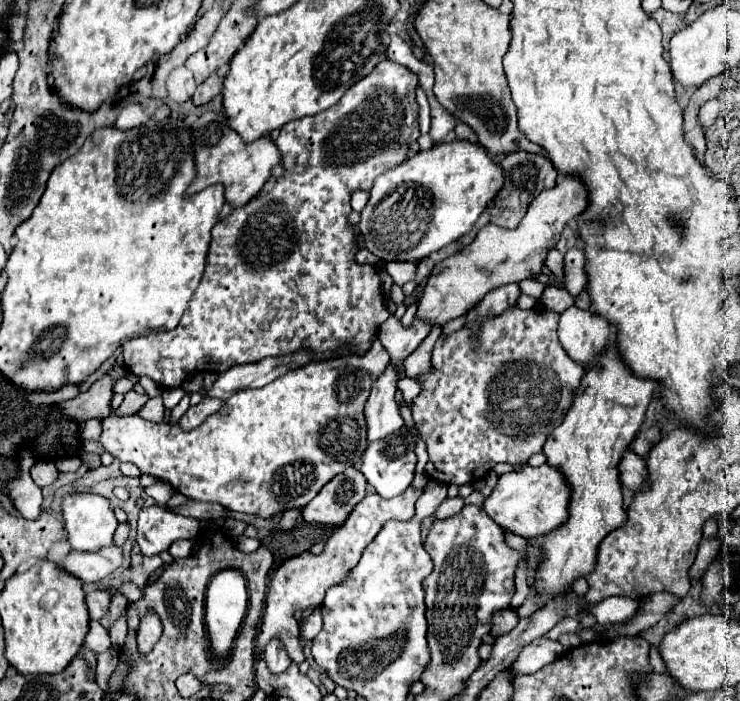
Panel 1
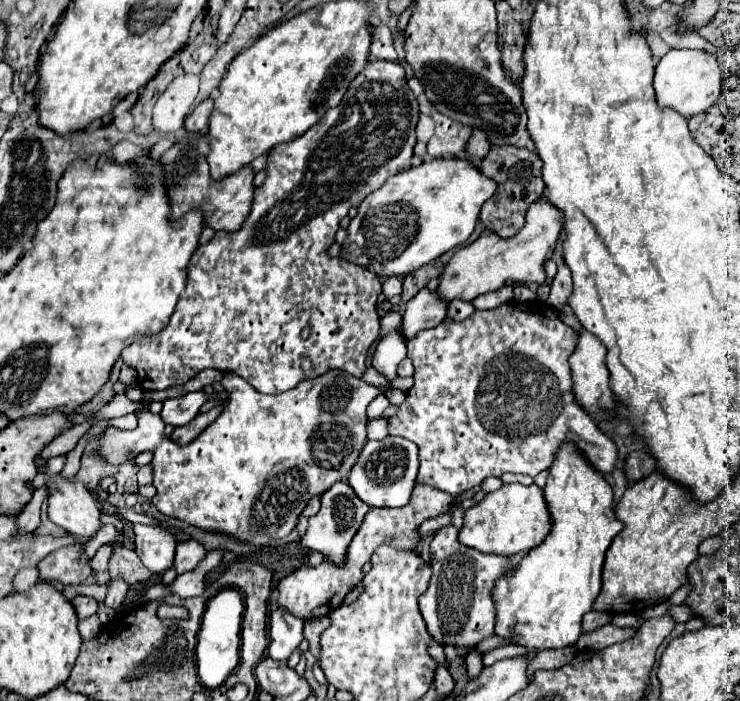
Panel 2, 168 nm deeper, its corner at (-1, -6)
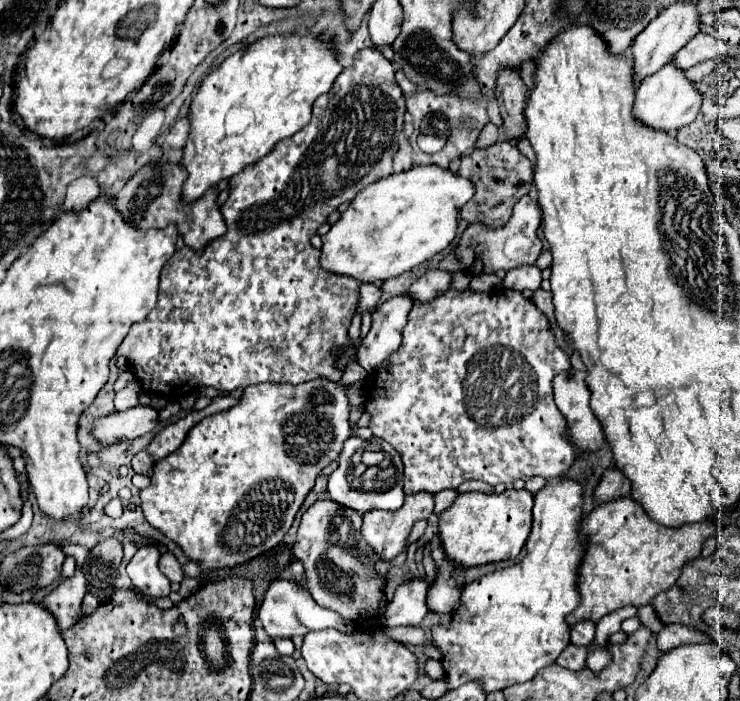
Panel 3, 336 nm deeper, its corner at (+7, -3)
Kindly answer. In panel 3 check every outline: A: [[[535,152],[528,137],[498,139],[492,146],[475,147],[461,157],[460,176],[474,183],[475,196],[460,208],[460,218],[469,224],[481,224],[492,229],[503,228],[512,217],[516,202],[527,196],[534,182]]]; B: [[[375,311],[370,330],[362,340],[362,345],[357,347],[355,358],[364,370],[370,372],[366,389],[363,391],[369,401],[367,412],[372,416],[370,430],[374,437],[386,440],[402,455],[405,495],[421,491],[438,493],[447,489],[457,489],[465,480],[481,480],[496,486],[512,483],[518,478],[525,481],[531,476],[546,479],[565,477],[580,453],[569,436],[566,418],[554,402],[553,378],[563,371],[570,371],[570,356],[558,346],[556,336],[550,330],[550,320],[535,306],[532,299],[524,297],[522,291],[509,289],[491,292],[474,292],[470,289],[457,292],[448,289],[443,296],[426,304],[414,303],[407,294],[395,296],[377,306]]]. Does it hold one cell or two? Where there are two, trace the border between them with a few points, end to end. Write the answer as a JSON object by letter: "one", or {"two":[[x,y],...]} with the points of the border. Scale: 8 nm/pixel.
{"A":{"two":[[512,140],[513,144],[533,163]]},"B":{"two":[[414,303],[407,315],[407,321],[403,328],[399,345],[383,362],[370,372]]}}

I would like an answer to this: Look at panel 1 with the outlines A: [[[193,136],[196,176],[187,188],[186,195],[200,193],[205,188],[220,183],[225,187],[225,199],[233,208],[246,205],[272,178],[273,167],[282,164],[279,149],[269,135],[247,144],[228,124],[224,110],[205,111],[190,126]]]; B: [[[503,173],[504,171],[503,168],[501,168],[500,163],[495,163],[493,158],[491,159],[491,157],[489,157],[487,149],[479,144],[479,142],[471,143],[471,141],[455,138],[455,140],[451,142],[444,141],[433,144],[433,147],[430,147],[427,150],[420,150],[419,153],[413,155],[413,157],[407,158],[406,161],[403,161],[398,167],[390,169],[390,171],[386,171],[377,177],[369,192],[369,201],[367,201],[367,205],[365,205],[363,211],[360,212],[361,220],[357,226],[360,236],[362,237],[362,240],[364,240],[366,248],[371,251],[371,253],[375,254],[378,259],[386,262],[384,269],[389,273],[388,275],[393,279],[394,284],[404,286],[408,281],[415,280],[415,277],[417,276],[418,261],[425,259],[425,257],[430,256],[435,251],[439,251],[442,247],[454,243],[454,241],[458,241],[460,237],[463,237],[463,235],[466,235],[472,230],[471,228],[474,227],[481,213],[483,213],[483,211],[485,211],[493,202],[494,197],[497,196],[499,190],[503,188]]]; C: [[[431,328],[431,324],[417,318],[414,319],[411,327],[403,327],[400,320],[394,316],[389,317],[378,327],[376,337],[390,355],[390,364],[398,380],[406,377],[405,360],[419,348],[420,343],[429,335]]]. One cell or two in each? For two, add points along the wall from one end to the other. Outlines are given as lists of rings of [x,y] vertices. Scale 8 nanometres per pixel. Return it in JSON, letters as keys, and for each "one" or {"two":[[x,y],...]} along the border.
{"A":"one","B":{"two":[[386,262],[388,260],[411,260],[417,262]]},"C":"one"}

